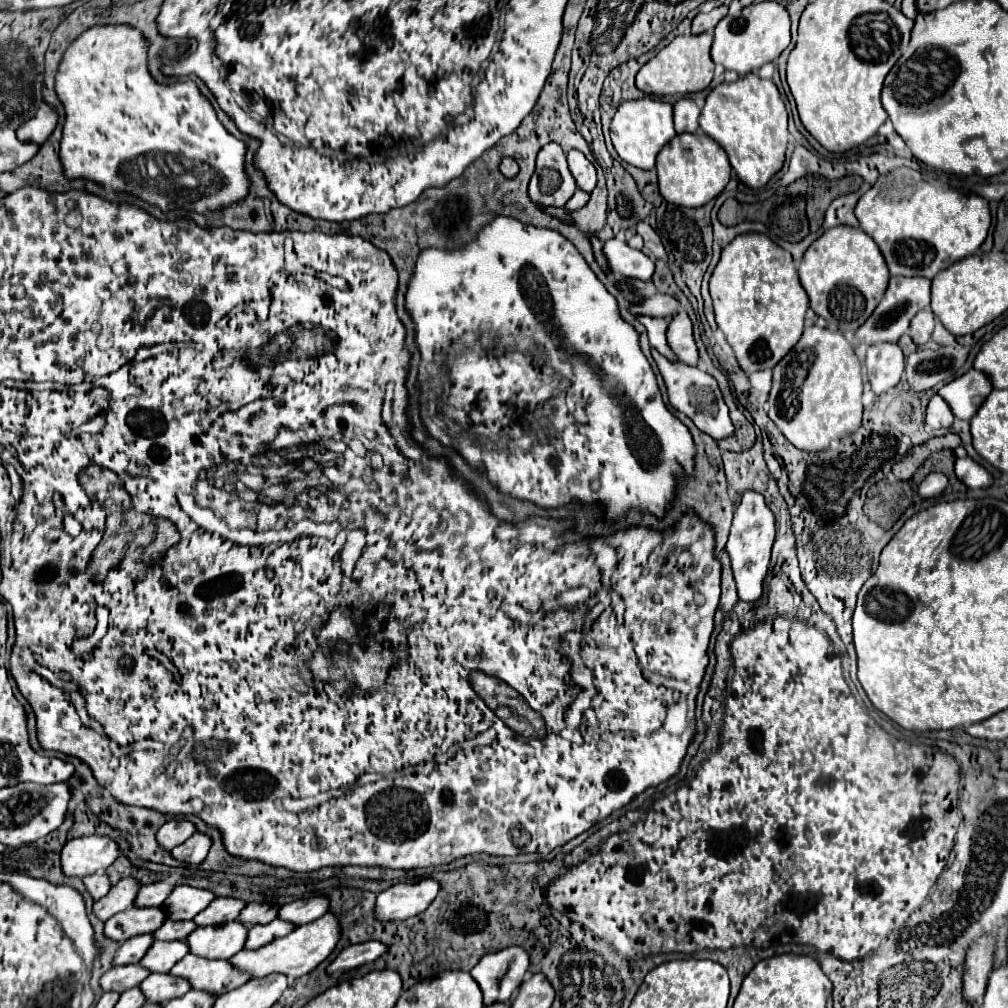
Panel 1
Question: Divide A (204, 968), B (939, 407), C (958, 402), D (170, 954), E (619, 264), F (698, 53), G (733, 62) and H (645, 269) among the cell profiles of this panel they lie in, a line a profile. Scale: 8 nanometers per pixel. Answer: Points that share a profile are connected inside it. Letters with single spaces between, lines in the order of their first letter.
A
B
C
D
E H
F
G

